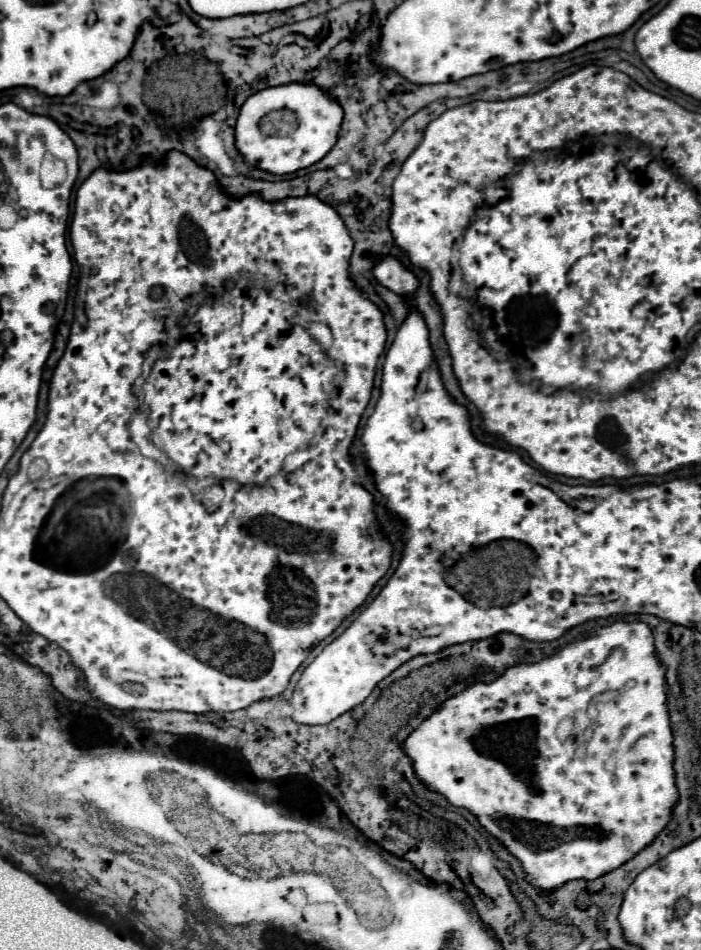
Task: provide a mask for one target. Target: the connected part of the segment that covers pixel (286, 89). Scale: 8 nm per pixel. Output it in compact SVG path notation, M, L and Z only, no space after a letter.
M315 85L269 87L243 103L235 123L235 147L247 165L273 175L287 175L323 159L337 141L341 121L341 105Z

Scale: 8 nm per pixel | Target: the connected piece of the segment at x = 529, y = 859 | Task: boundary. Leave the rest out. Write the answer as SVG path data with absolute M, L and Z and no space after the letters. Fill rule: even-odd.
M633 619L633 621L615 621L605 627L595 627L583 637L577 637L565 645L561 645L551 657L541 659L539 663L521 663L507 667L495 681L485 683L485 681L475 681L455 697L447 699L435 713L431 713L427 719L423 719L401 743L403 753L411 759L413 769L417 779L431 791L441 793L451 805L455 807L465 807L471 811L477 821L495 837L499 843L519 859L521 869L527 873L527 881L541 889L543 893L551 893L553 889L563 887L567 881L573 879L583 879L583 881L593 881L605 873L615 871L629 859L633 859L641 849L651 845L651 841L667 827L671 821L671 809L675 807L675 801L679 801L679 791L675 789L675 747L671 745L673 733L671 733L671 719L667 713L667 683L665 683L665 673L667 665L659 661L659 655L655 653L655 637L649 629L647 623ZM619 689L621 693L615 697L615 703L603 703L599 717L593 725L593 737L589 743L579 743L573 737L561 741L557 737L557 725L565 717L575 717L579 711L585 711L589 701L605 691Z

